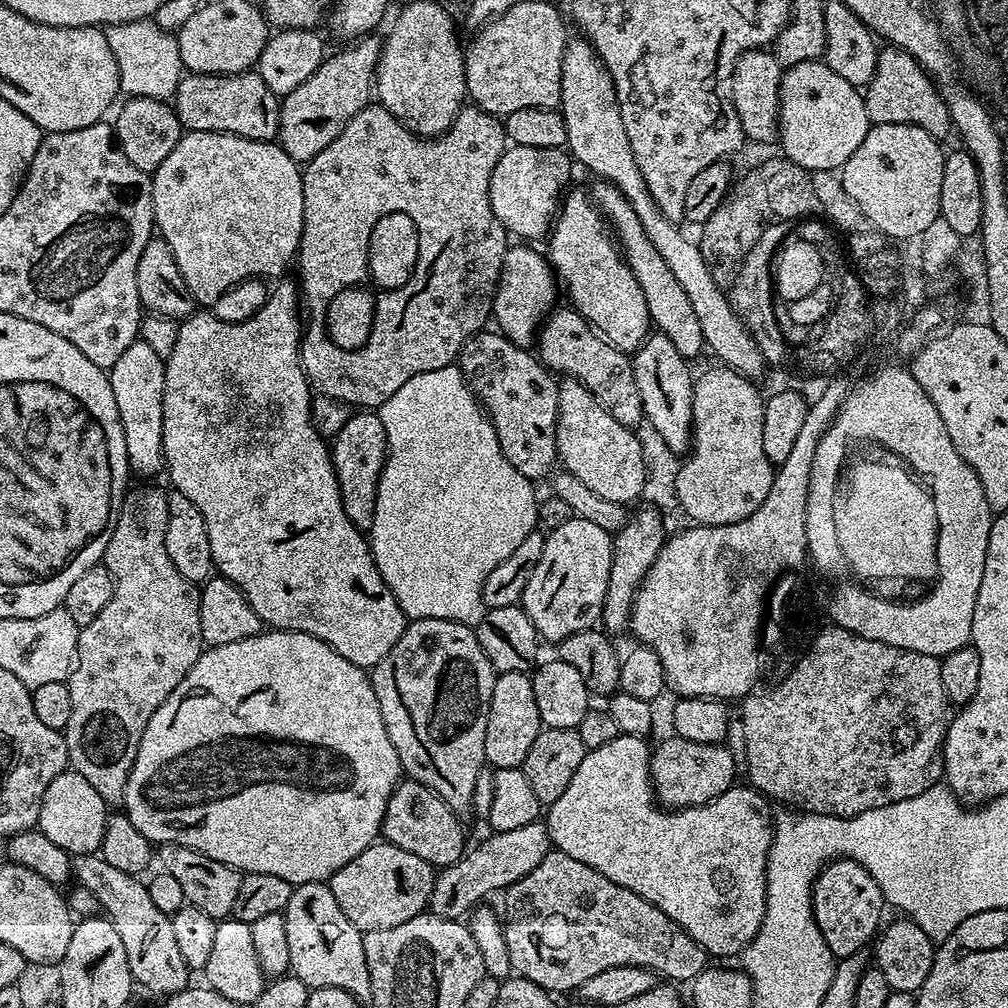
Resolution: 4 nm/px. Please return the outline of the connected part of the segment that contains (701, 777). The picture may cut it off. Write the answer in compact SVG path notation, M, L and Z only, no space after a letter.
M668 734L652 752L652 787L657 801L669 810L693 808L716 800L727 788L733 787L735 776L736 760L724 744L690 742Z

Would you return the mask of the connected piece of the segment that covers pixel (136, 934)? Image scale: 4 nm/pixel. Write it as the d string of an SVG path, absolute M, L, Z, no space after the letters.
M98 854L72 856L72 875L75 883L86 886L86 890L98 898L107 919L111 920L114 930L118 930L126 950L126 962L130 962L130 974L139 987L141 984L159 998L173 996L189 987L190 970L178 951L171 915L154 906L147 883L140 876L131 876L126 870L110 866L110 862Z

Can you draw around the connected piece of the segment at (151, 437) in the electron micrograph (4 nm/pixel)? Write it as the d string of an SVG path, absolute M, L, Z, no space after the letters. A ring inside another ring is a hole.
M137 338L114 362L108 372L110 390L114 390L114 403L118 405L118 418L122 418L122 434L126 438L126 458L129 473L144 478L156 478L164 468L162 446L162 398L166 386L165 357L154 354L146 342Z

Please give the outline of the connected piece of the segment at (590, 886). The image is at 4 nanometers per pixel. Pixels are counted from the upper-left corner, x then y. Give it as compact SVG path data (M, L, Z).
M550 850L530 874L505 888L502 899L503 928L513 973L553 994L575 993L586 978L594 978L594 974L602 974L602 970L610 970L613 966L642 966L668 982L691 982L710 964L703 946L694 942L678 922L666 918L658 906L634 894L634 890L610 882L610 878L598 874L598 870L586 866L586 862L574 862L574 858L555 850Z

